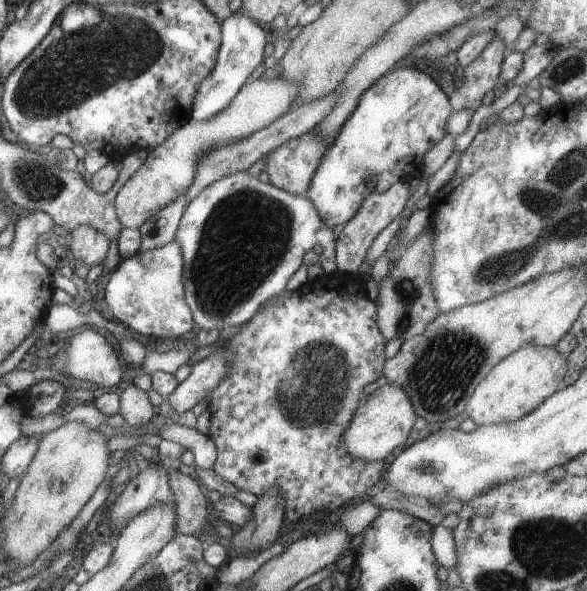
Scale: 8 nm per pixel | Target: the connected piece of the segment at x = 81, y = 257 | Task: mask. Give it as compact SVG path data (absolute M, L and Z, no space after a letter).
M79 225L71 232L70 251L75 260L84 262L87 266L93 266L104 262L109 250L110 239L93 228L91 225Z

